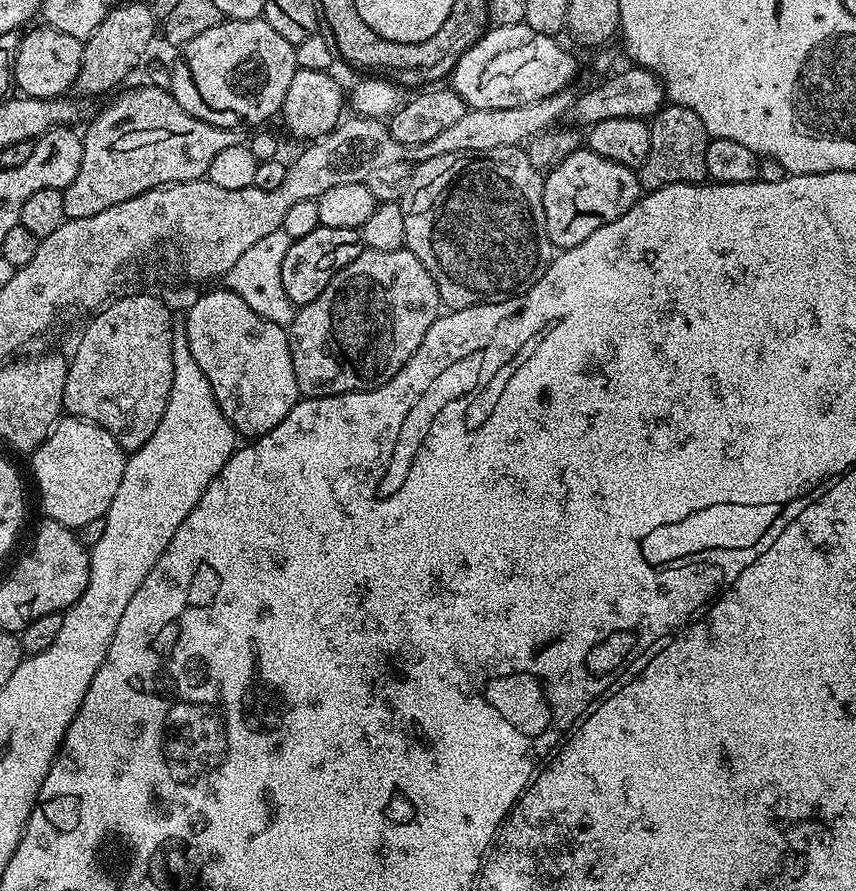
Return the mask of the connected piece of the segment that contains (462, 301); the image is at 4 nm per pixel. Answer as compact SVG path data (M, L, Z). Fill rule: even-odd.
M520 146L457 152L454 156L443 157L439 163L422 160L413 167L412 181L398 201L406 225L404 247L416 255L418 262L422 262L434 278L445 309L497 304L511 296L521 296L546 274L554 249L546 234L543 193L544 176L534 170L527 151Z

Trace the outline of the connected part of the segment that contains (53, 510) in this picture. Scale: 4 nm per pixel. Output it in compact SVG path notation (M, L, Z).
M70 415L57 420L43 444L30 456L32 472L36 475L37 486L40 487L40 504L45 512L43 515L73 530L86 526L86 522L103 518L108 512L110 502L114 502L114 494L118 494L125 459L125 449L120 447L118 441L101 424Z

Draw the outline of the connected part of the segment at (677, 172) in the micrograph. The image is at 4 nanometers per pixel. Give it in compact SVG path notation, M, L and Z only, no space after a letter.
M665 103L650 120L650 154L638 169L640 186L645 193L671 184L703 184L708 180L706 146L710 137L702 118L681 104Z

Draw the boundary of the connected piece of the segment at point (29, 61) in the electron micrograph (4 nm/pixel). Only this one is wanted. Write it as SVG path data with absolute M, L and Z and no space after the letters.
M47 26L39 27L29 27L21 35L18 58L12 71L14 84L17 89L20 88L19 91L23 95L33 96L39 100L54 100L63 97L67 93L64 91L67 88L69 91L75 85L78 70L84 61L84 46L78 38L62 34L62 30L54 30Z

